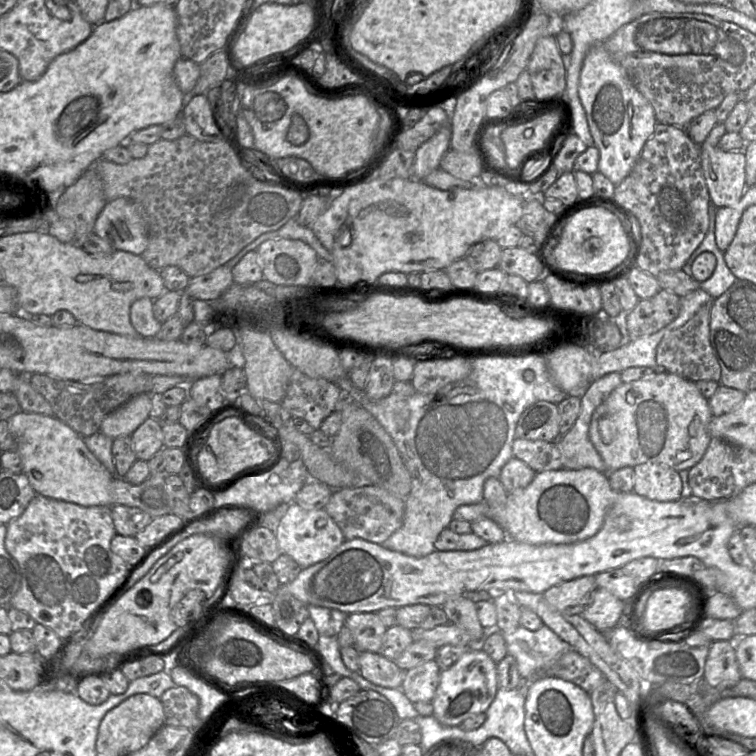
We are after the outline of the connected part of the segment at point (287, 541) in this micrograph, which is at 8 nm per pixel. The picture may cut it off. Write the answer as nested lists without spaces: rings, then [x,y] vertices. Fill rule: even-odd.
[[[292,502],[275,529],[278,545],[283,554],[292,557],[302,568],[328,558],[344,541],[344,535],[325,509],[304,508]]]

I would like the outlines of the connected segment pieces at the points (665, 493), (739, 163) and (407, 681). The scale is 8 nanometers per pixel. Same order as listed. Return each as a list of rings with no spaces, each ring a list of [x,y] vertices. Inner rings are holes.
[[[647,462],[634,467],[633,491],[658,502],[682,500],[682,479],[678,471],[660,463]]]
[[[718,146],[701,148],[701,166],[711,203],[717,207],[738,203],[747,188],[746,157],[742,151],[724,151]]]
[[[434,659],[419,664],[405,672],[400,688],[412,703],[429,702],[439,684],[440,671]]]

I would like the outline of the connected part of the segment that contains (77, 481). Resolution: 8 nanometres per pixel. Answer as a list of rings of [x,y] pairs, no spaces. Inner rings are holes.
[[[20,411],[6,421],[8,430],[15,441],[15,451],[22,460],[22,473],[28,478],[36,495],[74,503],[83,507],[113,506],[110,494],[110,484],[113,477],[89,451],[82,436],[55,416],[48,417],[42,414]]]

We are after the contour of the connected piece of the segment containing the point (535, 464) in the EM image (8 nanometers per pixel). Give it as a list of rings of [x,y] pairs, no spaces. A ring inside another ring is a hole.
[[[516,437],[512,450],[514,457],[523,460],[537,473],[564,468],[556,441],[546,442]]]

